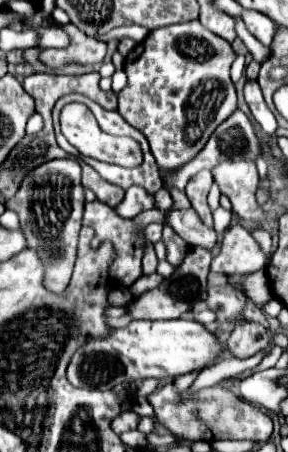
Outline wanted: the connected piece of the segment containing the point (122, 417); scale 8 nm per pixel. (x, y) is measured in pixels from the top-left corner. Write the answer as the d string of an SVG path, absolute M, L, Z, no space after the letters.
M127 410L123 414L117 414L111 420L111 428L115 430L115 434L121 434L121 432L127 432L127 430L135 430L137 422L139 422L139 416L133 410Z

